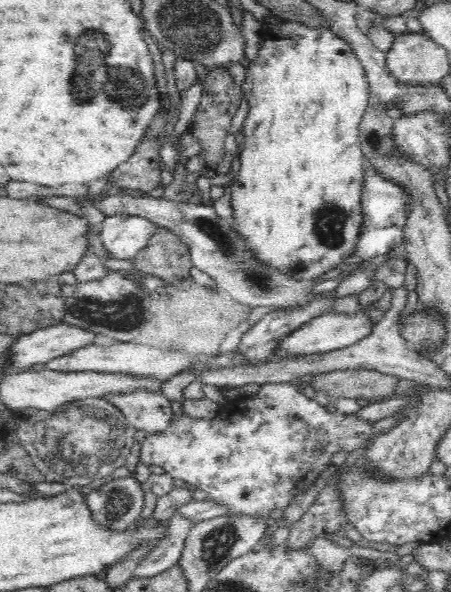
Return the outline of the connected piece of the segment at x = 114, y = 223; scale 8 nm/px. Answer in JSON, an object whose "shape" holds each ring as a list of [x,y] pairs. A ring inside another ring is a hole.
{"shape":[[[130,214],[107,216],[102,225],[100,237],[104,248],[116,259],[133,259],[161,231],[160,224]]]}

